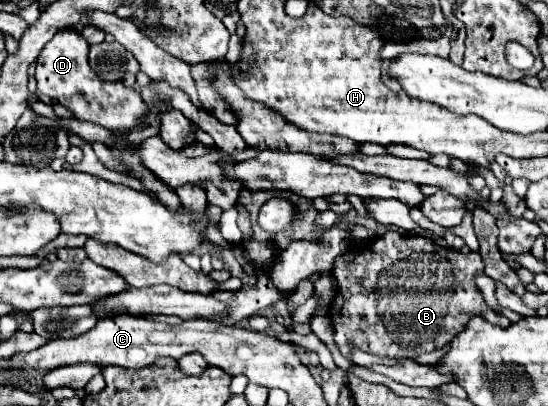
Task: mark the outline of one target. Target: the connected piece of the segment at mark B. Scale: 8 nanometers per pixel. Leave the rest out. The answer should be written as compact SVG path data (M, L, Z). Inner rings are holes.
M386 232L366 248L338 257L340 261L334 262L332 271L338 287L328 314L332 318L334 340L342 356L350 358L352 348L358 348L390 360L414 360L422 352L432 352L434 346L444 346L448 338L454 338L466 328L472 316L482 316L492 324L498 322L498 326L510 324L508 318L486 306L474 284L476 272L484 270L478 252L452 252L450 260L442 258L442 254L418 254L412 258L414 262L402 262L404 268L398 268L398 272L394 268L394 276L382 276L376 290L379 273L390 268L395 261L409 259L411 250L434 252L437 248L432 240L422 236ZM408 264L412 264L414 274L408 274Z

